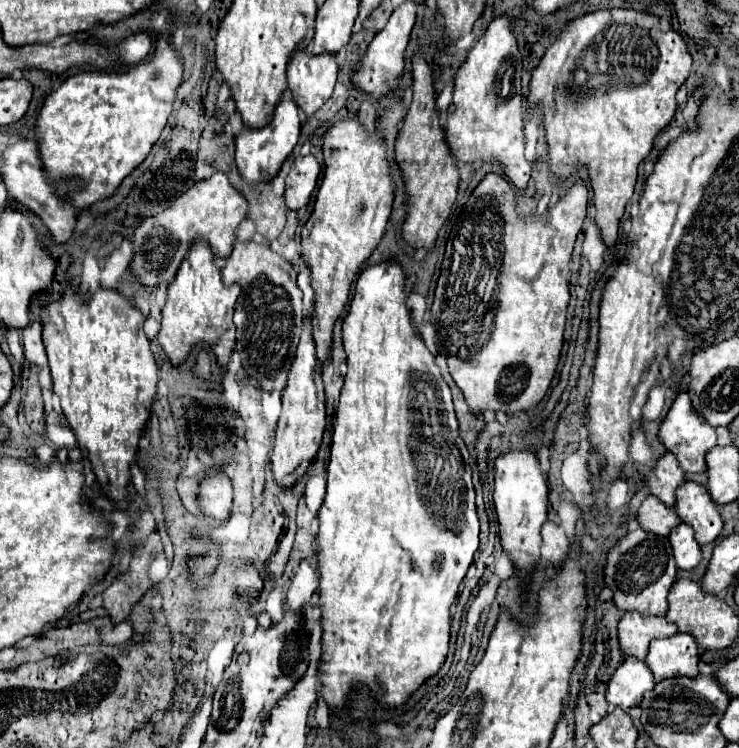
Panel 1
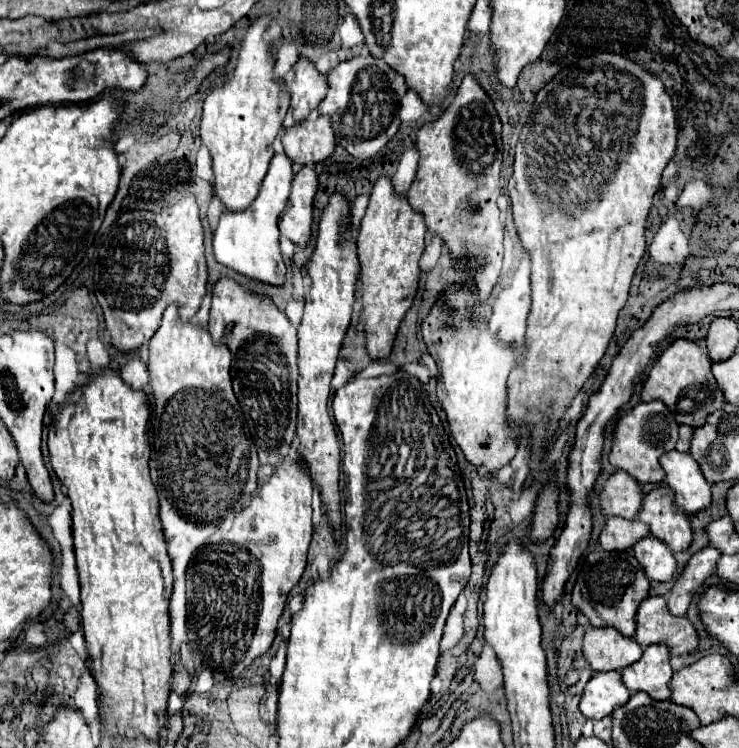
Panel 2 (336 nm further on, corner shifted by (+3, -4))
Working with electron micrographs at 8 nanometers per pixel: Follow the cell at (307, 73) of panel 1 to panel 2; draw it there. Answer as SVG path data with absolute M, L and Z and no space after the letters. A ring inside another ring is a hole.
M313 116L291 126L285 130L281 142L287 158L301 166L323 162L331 158L335 150L335 134L325 116Z

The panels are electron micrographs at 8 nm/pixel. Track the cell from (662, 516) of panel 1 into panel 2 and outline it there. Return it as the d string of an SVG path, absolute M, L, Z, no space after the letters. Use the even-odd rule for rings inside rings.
M607 518L601 536L599 546L603 550L627 550L637 540L645 538L649 534L649 526L645 526L639 520L623 520L623 518Z

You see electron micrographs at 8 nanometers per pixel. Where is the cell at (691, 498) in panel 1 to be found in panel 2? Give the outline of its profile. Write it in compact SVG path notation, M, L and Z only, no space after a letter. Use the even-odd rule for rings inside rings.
M655 488L645 494L637 520L645 522L651 530L651 536L661 538L661 542L665 542L673 552L687 550L693 540L689 516L675 506L671 490L663 494L663 488Z

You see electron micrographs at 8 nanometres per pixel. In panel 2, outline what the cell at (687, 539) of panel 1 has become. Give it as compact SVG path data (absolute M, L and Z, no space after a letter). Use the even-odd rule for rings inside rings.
M641 538L635 546L633 546L633 554L637 558L637 562L641 562L645 576L649 580L657 580L657 582L669 582L673 578L673 572L677 568L673 552L669 552L669 548L653 538Z

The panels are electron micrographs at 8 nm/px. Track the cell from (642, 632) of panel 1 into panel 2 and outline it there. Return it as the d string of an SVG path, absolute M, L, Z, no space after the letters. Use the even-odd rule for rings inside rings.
M593 628L585 630L583 656L595 672L623 670L637 662L643 654L643 646L633 638L625 638L615 628Z

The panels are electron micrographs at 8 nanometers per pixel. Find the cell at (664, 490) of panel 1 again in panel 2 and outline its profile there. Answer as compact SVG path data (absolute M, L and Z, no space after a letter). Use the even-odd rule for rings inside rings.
M615 472L613 476L609 476L599 494L601 512L605 516L621 516L625 520L633 520L637 516L641 502L641 484L633 482L633 478L625 472Z

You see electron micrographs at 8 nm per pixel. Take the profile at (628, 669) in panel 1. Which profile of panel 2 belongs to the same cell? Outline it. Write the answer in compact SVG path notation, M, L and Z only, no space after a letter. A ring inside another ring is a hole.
M601 672L593 674L587 682L579 710L585 718L601 720L609 716L615 708L625 706L625 702L631 698L631 692L621 682L621 672Z

